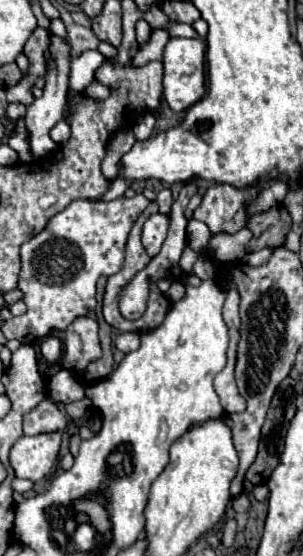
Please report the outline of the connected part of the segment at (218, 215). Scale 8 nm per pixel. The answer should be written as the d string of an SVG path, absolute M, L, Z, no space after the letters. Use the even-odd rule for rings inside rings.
M212 185L202 197L200 207L194 211L194 219L204 221L212 233L234 233L248 223L246 205L256 193L258 185L242 191L232 185Z

